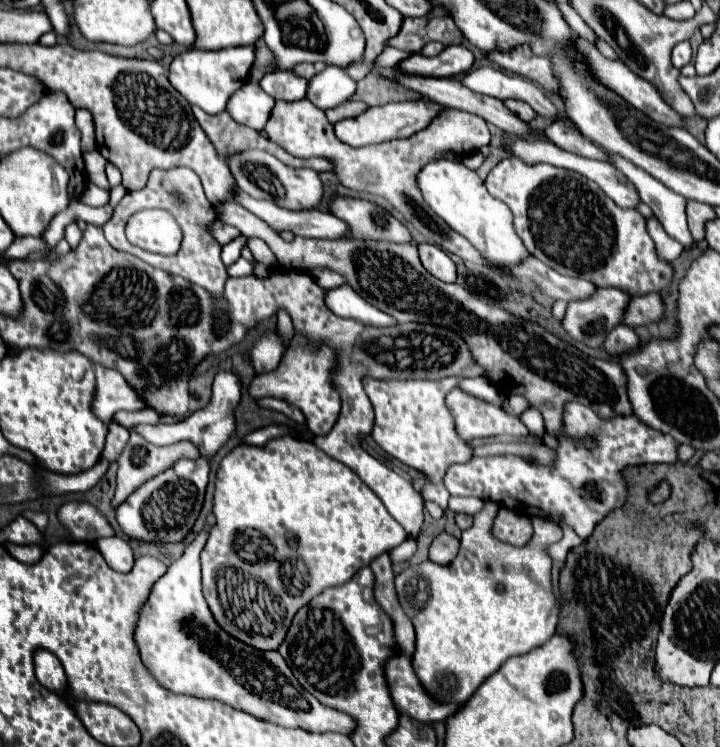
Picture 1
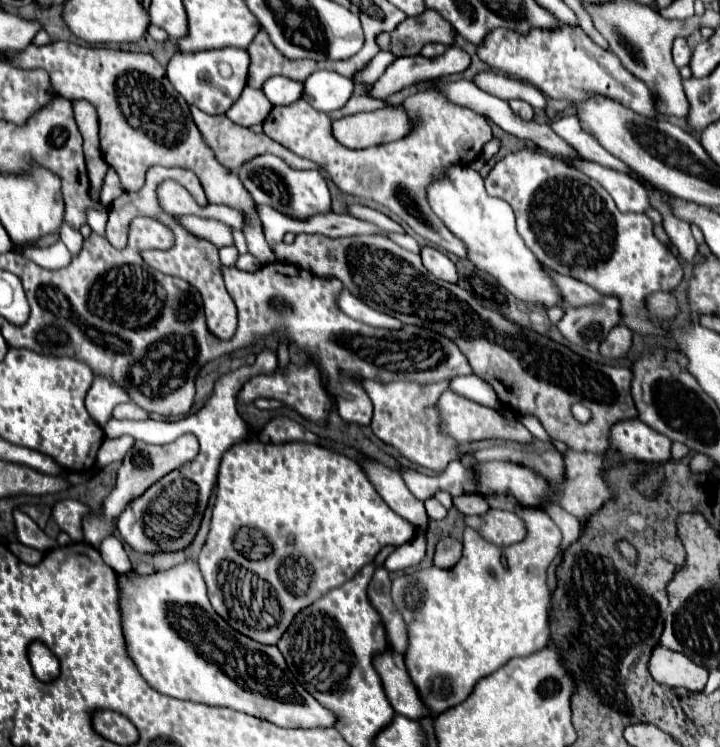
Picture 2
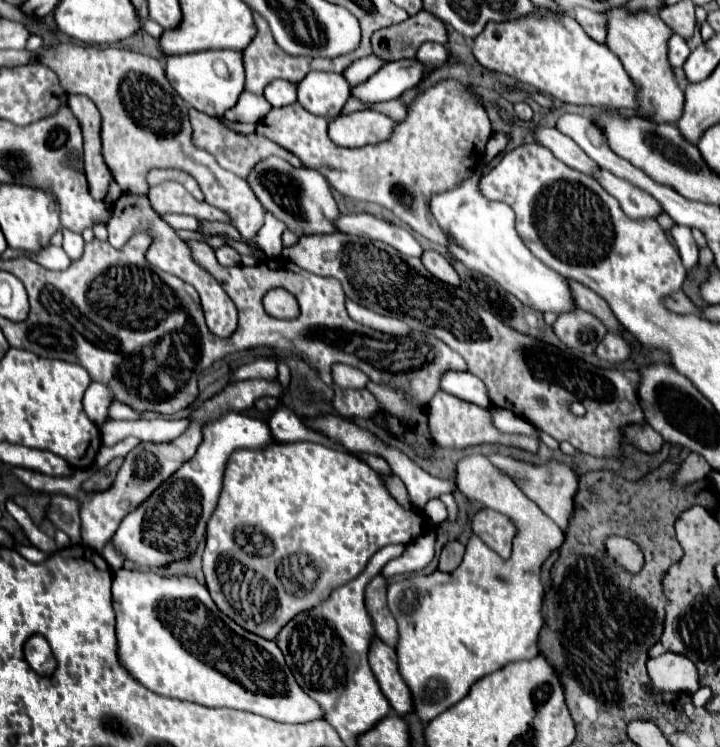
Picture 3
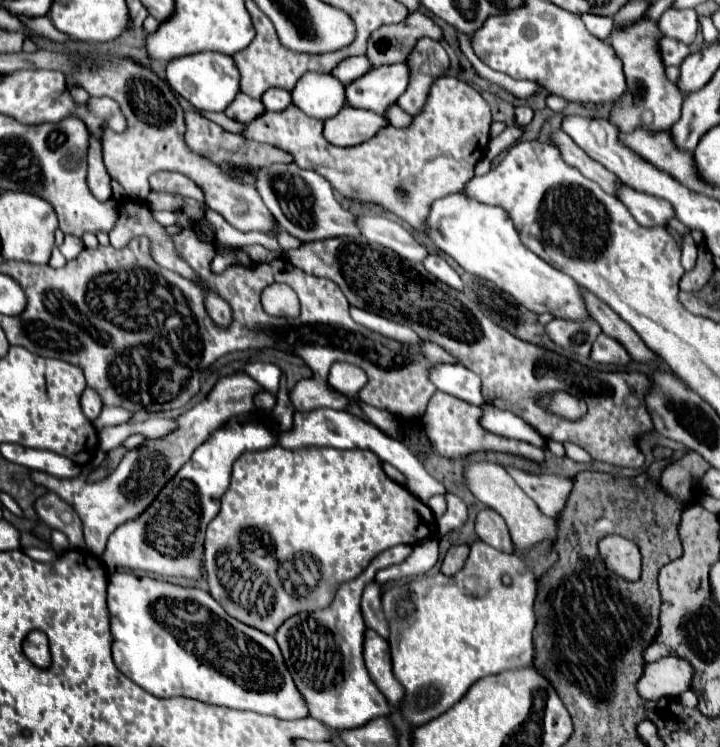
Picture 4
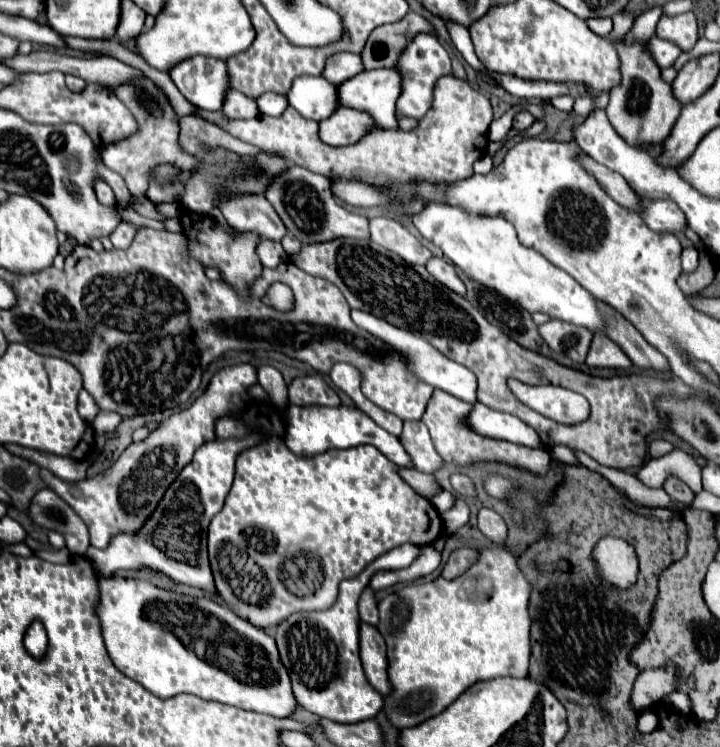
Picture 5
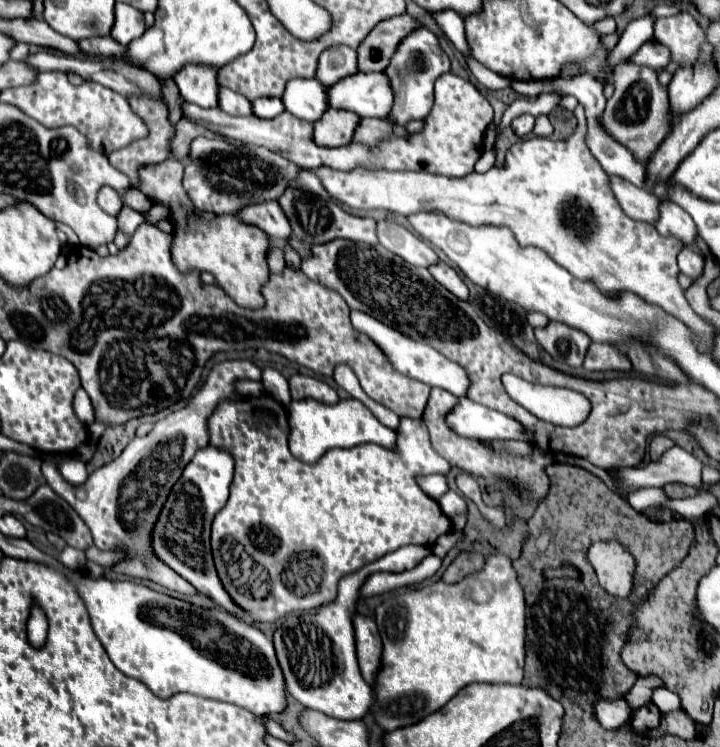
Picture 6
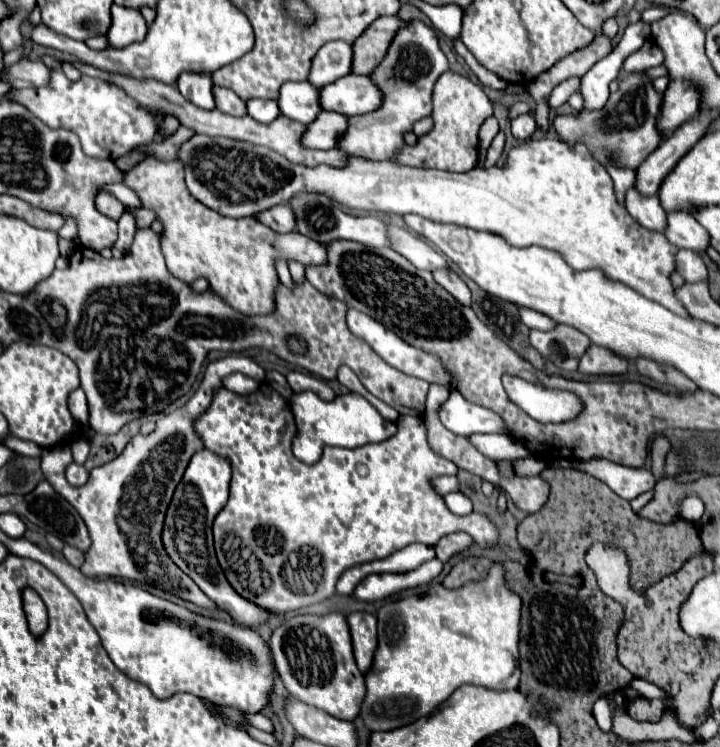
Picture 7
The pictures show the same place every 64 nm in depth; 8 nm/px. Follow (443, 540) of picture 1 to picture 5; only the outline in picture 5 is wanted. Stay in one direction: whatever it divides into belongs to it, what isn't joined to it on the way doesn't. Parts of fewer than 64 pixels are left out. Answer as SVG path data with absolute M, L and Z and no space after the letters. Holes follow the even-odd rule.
M458 548L458 550L454 550L454 552L450 554L444 570L442 570L442 576L448 578L448 580L452 580L452 578L464 574L464 572L468 570L468 566L470 566L472 562L476 562L476 556L478 556L478 554L476 554L476 550L472 550L472 548Z

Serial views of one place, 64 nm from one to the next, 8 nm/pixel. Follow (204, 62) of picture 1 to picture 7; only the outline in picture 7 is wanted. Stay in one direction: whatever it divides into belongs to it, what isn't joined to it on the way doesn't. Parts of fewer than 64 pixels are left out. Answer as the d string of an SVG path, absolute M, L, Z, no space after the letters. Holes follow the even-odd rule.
M182 72L178 82L176 82L180 94L190 100L192 104L204 108L204 110L212 110L214 104L214 94L212 94L212 78L210 74L200 74L200 72Z

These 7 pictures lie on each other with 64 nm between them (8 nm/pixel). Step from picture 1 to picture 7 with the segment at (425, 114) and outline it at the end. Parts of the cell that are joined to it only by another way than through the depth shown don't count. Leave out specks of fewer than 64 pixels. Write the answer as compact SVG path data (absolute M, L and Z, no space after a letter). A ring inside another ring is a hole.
M320 112L320 116L308 126L304 134L304 146L330 150L336 148L344 132L348 130L348 116L338 112Z

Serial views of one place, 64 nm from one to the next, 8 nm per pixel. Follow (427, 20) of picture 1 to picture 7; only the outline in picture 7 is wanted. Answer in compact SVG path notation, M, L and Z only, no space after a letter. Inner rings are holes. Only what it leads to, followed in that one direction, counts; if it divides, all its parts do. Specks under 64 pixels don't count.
M384 16L368 26L364 36L356 40L354 48L354 64L352 72L354 74L370 74L380 66L384 60L396 32L404 26L406 22L400 20L398 16Z

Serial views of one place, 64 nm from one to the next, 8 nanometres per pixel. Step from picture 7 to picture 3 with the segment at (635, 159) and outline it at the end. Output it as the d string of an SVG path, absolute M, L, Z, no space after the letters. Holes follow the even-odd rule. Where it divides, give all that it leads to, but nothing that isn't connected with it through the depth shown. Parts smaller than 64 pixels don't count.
M626 6L608 10L606 14L606 46L622 60L624 70L640 86L640 116L652 116L660 122L678 122L684 112L684 92L680 90L674 70L668 62L668 38L674 34L658 14L648 10L630 12Z

